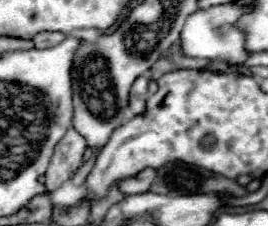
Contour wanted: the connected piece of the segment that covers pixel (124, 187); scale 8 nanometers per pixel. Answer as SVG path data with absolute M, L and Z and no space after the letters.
M147 168L145 172L139 172L137 176L133 176L129 180L123 180L119 184L119 190L123 194L143 194L143 192L147 192L151 188L151 184L153 184L155 178L157 178L157 170Z

